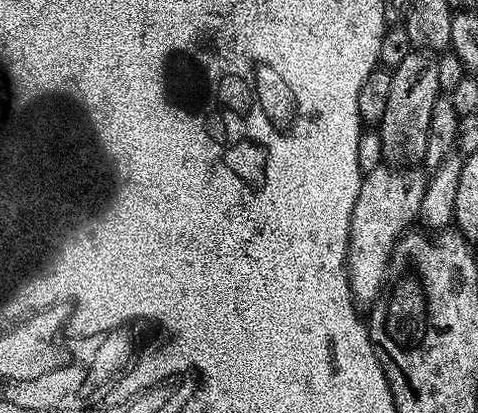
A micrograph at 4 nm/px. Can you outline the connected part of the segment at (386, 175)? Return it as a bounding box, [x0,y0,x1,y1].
[344,167,427,304]

